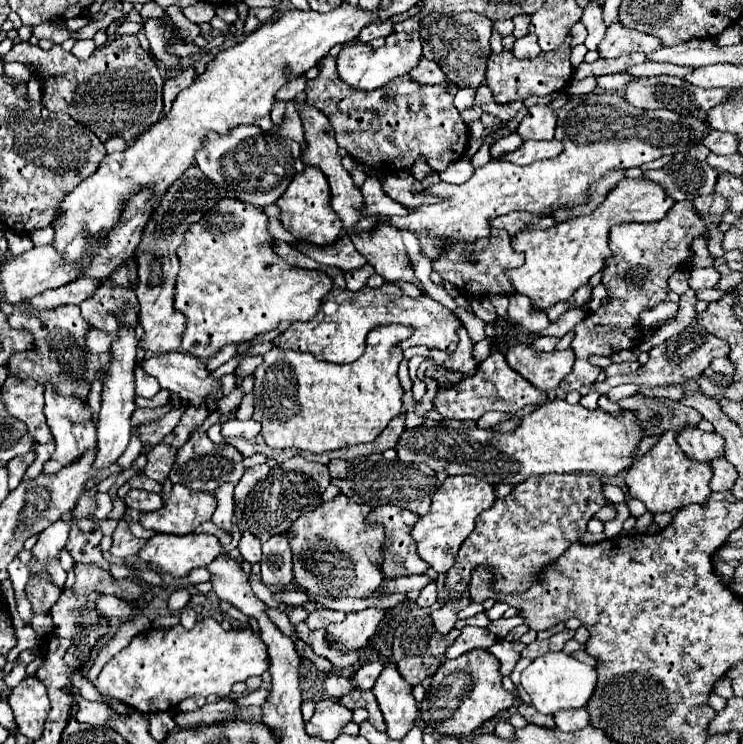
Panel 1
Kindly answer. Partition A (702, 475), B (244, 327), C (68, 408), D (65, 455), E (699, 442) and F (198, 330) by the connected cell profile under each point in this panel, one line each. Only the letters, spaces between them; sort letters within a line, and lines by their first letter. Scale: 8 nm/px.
A
B F
C D
E

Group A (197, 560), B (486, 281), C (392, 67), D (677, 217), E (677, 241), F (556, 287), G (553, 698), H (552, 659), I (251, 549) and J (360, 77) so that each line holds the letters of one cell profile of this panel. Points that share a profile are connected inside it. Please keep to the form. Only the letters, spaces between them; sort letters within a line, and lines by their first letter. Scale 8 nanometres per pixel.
A
B
C J
D E
F
G H
I

